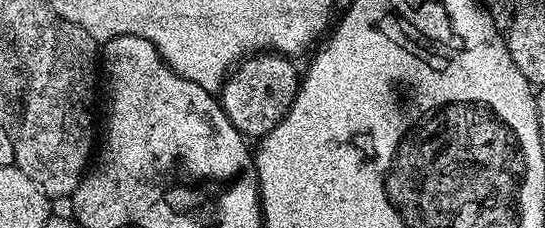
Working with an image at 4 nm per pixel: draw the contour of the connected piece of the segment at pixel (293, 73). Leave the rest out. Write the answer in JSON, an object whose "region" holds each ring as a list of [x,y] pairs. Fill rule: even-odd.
{"region":[[[262,51],[258,54],[248,55],[227,77],[223,83],[223,89],[219,92],[220,106],[229,116],[230,122],[238,131],[251,140],[258,140],[267,135],[281,122],[287,114],[301,81],[299,71],[293,66],[294,62],[286,55],[277,54],[274,51]]]}

